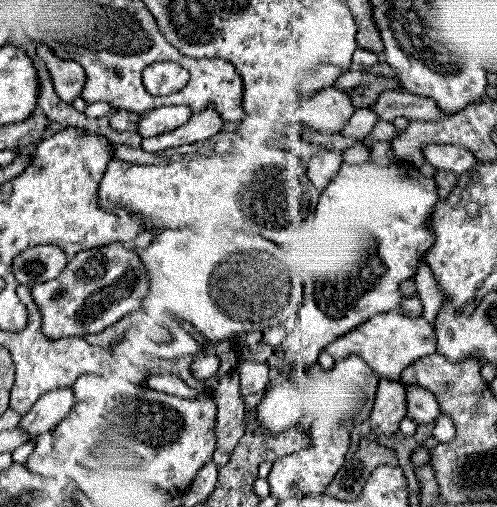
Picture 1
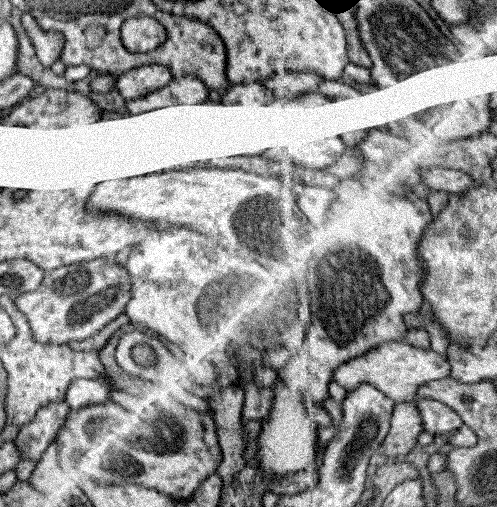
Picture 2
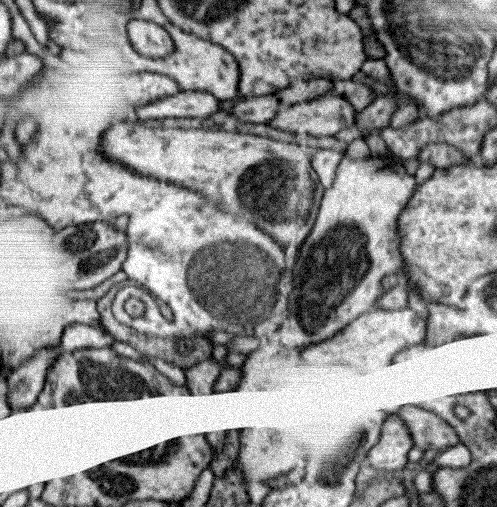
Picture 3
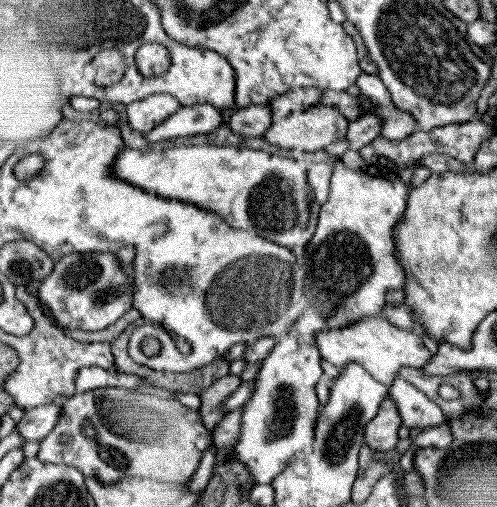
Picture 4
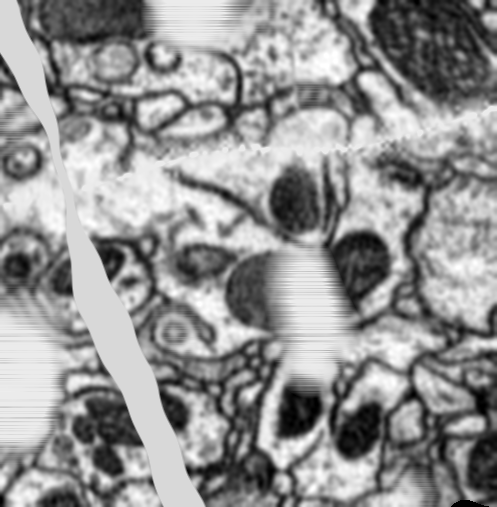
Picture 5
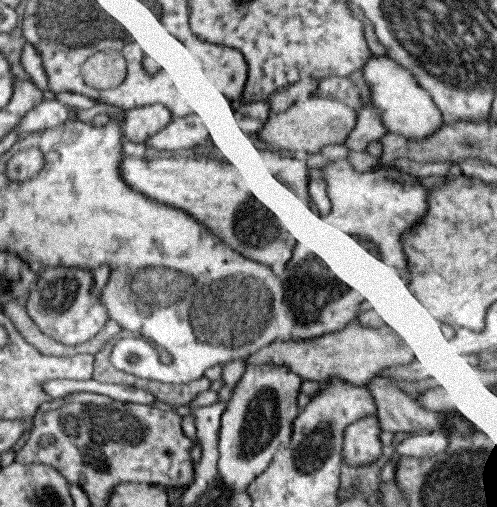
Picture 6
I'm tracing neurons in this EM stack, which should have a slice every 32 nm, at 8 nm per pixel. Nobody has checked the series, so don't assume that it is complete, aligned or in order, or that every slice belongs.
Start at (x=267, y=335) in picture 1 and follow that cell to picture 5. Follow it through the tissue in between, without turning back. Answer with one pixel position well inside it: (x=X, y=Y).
(x=272, y=352)

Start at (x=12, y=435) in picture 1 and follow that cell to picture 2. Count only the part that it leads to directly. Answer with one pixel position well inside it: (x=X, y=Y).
(x=9, y=457)

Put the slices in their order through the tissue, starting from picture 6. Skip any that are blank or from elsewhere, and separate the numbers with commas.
6, 5, 4, 3, 2, 1

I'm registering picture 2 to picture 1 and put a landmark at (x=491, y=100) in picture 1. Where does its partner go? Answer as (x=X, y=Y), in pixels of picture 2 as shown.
(x=491, y=133)

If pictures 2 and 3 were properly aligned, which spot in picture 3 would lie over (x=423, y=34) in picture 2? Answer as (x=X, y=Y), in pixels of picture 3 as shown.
(x=439, y=7)

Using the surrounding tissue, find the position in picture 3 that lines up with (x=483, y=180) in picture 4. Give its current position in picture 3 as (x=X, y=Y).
(x=489, y=175)

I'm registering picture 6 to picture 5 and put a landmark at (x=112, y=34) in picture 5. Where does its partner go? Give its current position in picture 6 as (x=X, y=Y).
(x=104, y=42)

